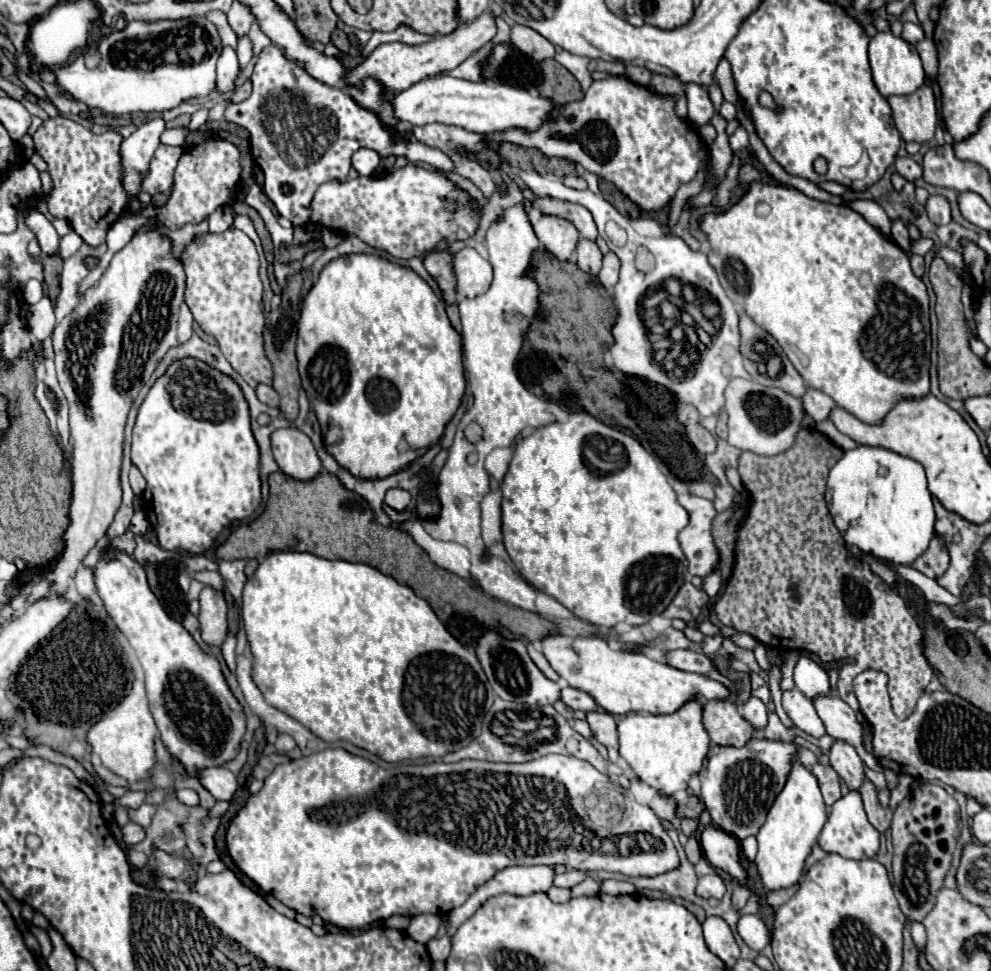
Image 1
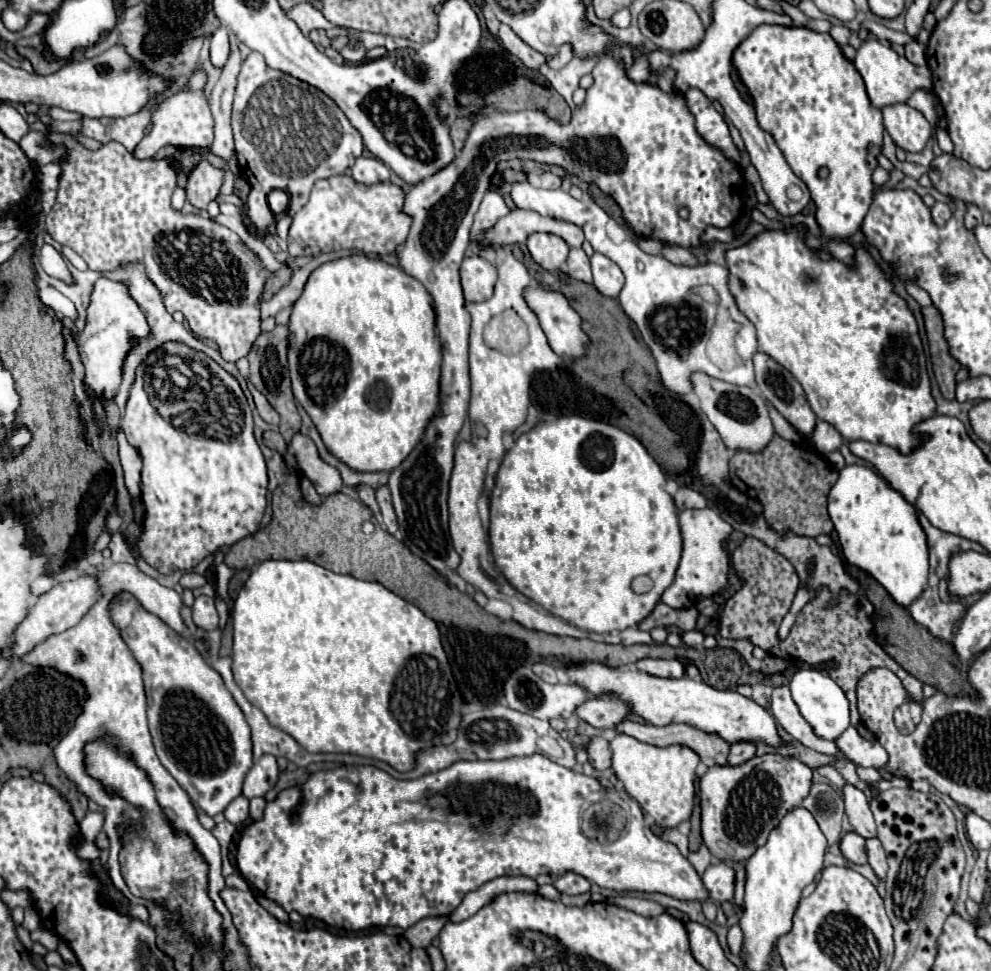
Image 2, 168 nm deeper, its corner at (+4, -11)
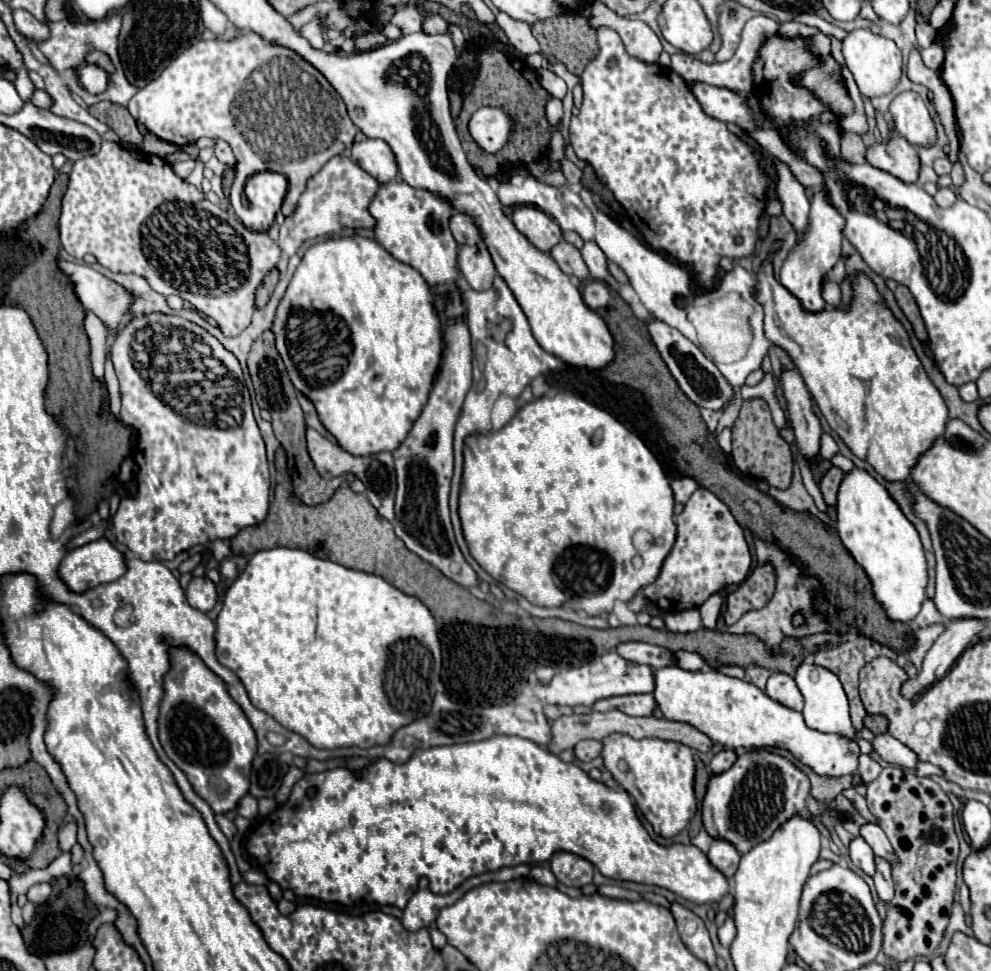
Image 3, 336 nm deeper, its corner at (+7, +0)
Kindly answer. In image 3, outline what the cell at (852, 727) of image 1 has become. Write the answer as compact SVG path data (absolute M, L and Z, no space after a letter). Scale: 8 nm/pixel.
M879 734L871 742L875 746L875 752L881 754L881 758L887 760L889 764L905 766L905 768L913 770L917 766L917 762L919 762L917 754L913 754L913 750L909 750L905 744L901 744L891 734Z

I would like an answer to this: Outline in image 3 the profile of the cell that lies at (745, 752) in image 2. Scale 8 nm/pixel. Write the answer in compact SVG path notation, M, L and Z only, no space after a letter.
M725 748L725 750L721 750L721 752L717 752L715 756L713 756L713 760L711 760L711 774L715 776L715 774L721 774L721 772L725 772L725 770L729 770L731 766L733 766L733 762L737 760L737 754L733 752L733 750L729 750L729 748Z

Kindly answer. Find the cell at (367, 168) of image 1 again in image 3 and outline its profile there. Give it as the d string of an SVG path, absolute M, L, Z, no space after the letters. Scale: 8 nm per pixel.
M367 138L367 140L355 142L351 160L381 184L395 180L399 174L399 166L391 146L379 138Z

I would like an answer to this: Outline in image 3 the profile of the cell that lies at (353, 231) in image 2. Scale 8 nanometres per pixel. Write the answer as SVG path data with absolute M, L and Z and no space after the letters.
M333 156L307 184L305 194L299 200L299 206L293 216L285 218L285 228L281 228L279 246L281 246L281 268L287 264L289 256L309 238L337 234L341 228L373 228L375 220L371 218L367 206L371 204L379 182L361 170L347 156Z

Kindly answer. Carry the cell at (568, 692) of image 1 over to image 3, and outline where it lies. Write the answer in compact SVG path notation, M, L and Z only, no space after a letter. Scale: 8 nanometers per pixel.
M631 694L631 696L613 696L593 704L593 710L607 712L607 710L621 710L629 716L653 716L657 702L653 694Z

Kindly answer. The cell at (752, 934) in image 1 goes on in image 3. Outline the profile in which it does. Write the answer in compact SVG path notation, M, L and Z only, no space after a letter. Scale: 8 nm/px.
M727 918L725 924L717 930L717 938L719 938L721 946L725 946L725 948L731 946L731 942L733 942L733 938L735 938L735 922L733 922L731 918Z

